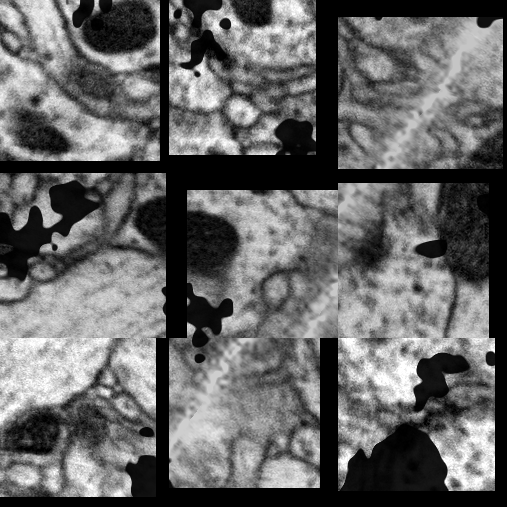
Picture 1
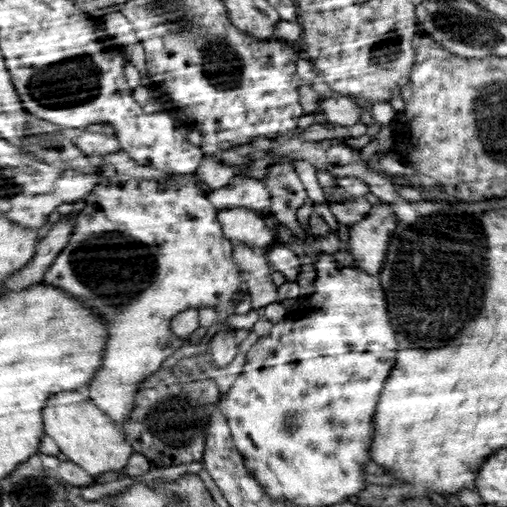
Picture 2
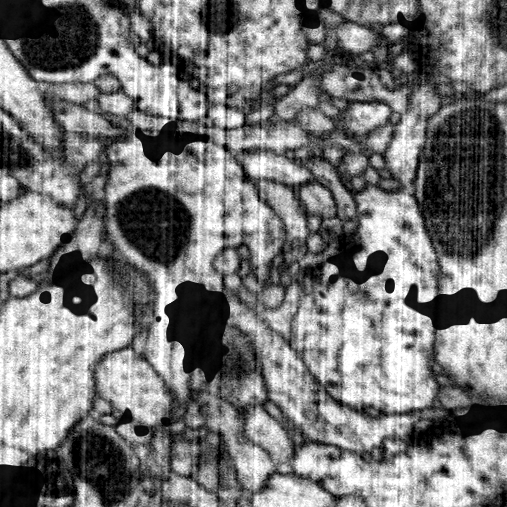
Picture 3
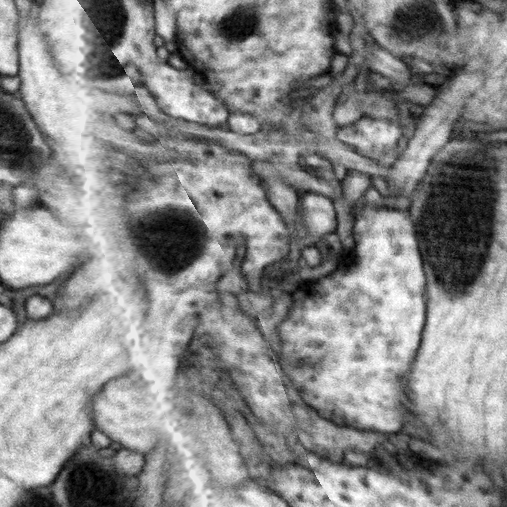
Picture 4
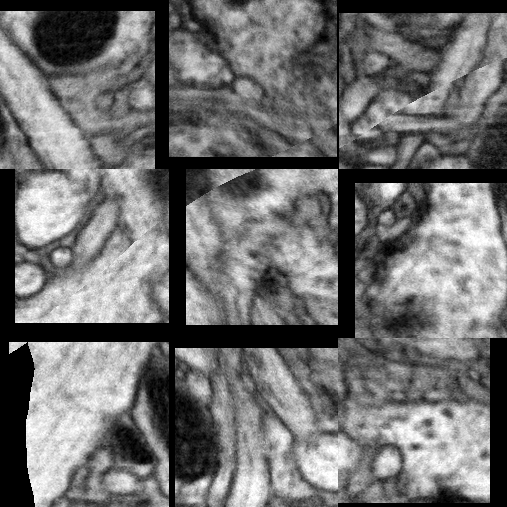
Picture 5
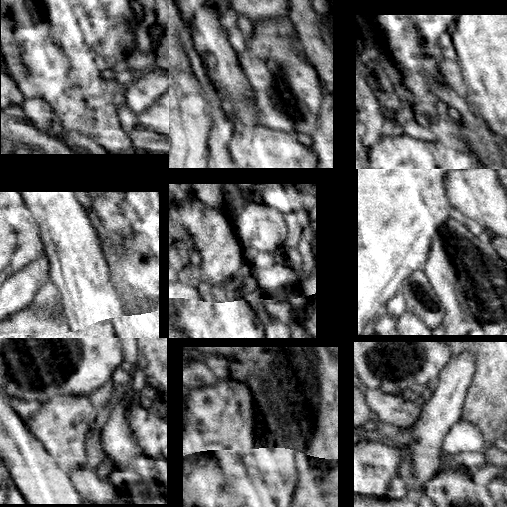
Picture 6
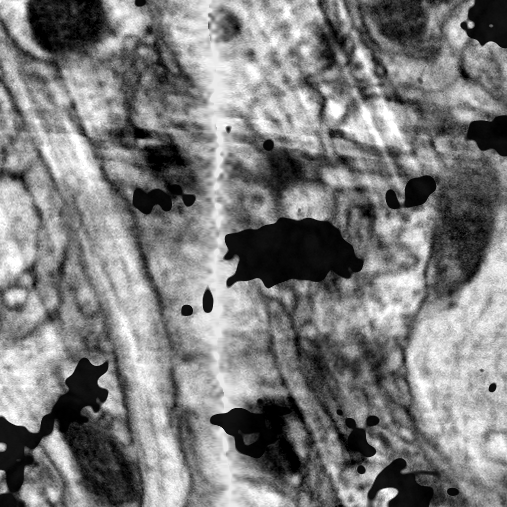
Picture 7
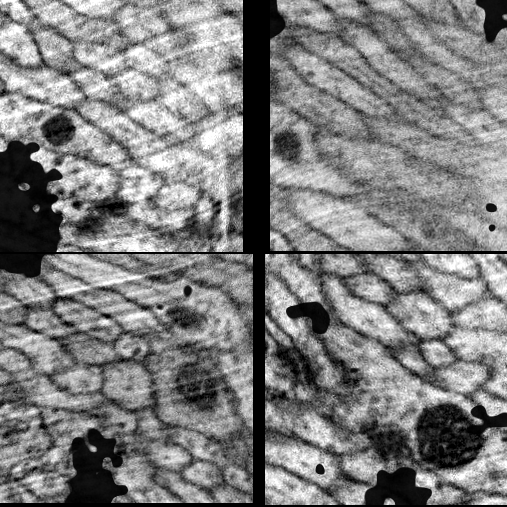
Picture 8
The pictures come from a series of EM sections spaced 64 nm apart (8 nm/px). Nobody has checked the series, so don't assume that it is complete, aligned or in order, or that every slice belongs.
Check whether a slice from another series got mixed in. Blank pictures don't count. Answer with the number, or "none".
8

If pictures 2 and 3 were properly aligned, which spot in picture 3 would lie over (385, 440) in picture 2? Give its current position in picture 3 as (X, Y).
(455, 344)

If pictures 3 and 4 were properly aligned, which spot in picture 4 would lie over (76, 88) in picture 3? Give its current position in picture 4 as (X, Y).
(109, 99)

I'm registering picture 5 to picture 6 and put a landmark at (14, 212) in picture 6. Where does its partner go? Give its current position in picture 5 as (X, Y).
(76, 174)

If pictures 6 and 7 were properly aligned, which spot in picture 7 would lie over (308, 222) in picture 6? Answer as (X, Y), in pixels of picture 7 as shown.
(358, 201)

